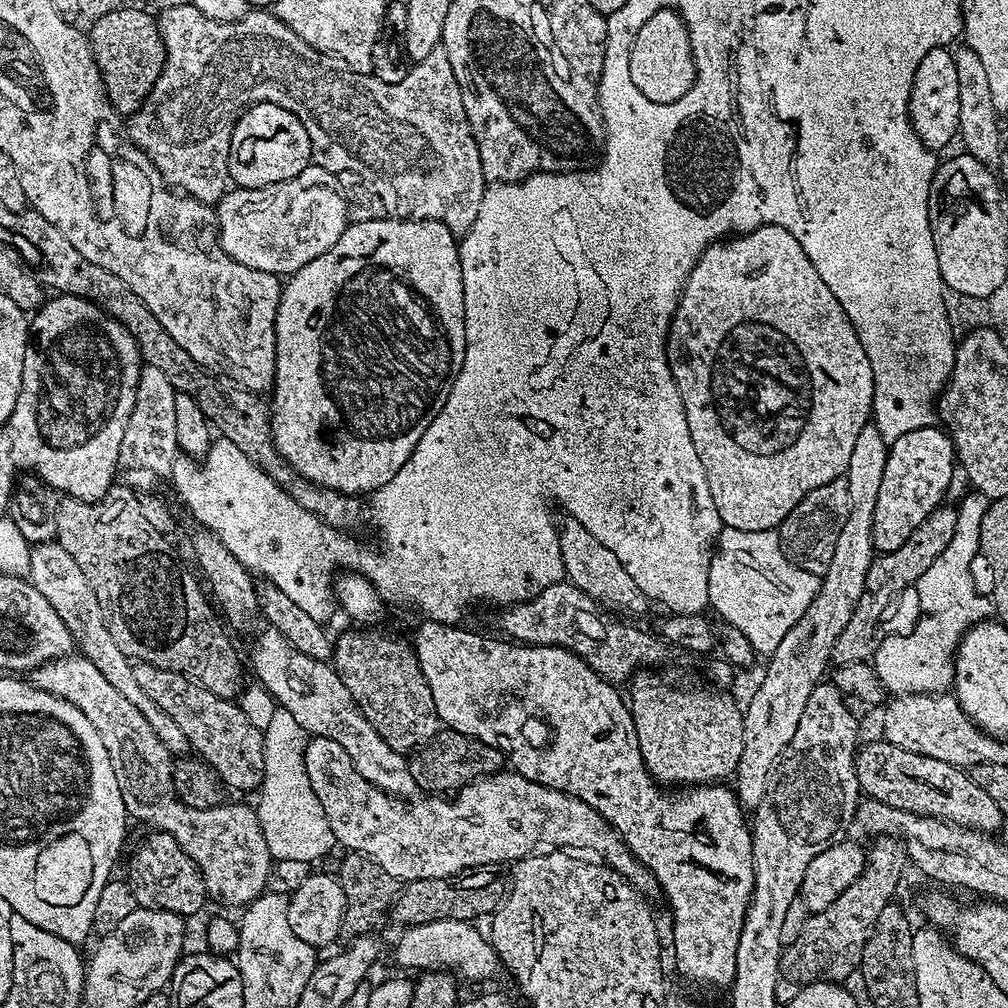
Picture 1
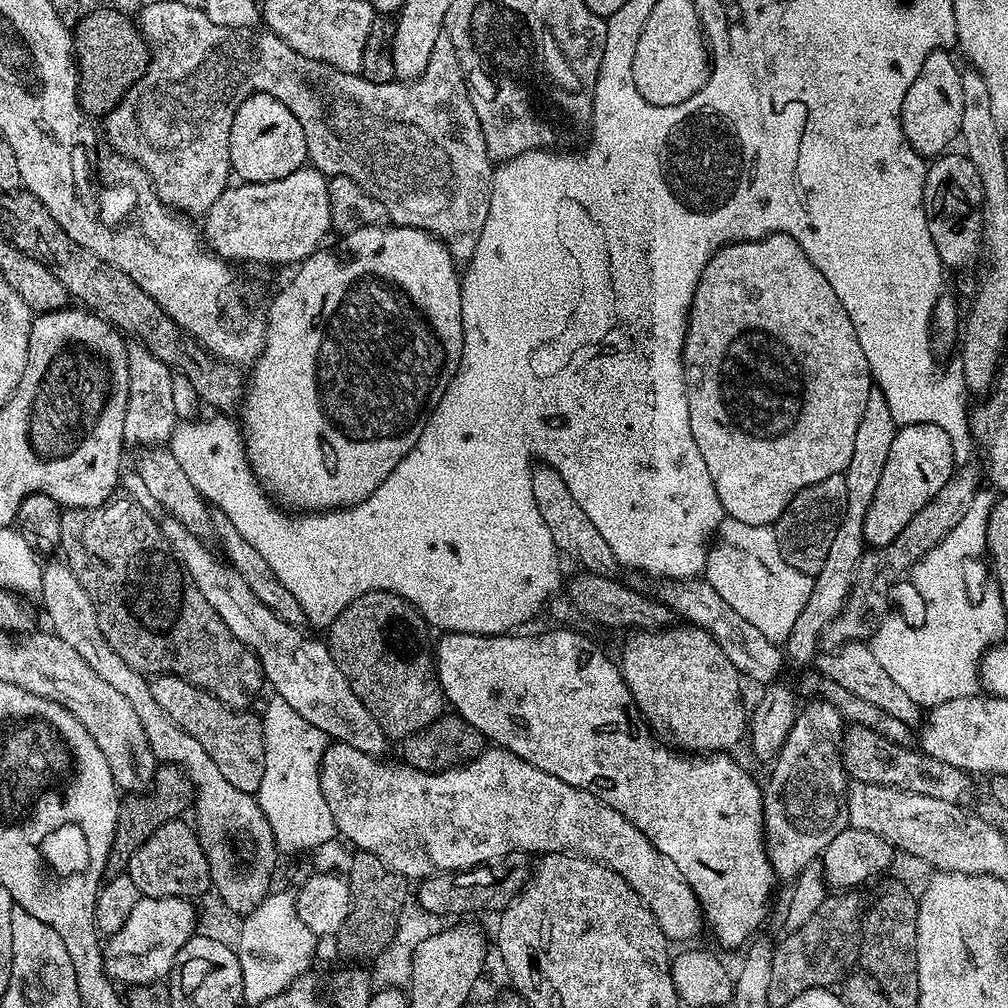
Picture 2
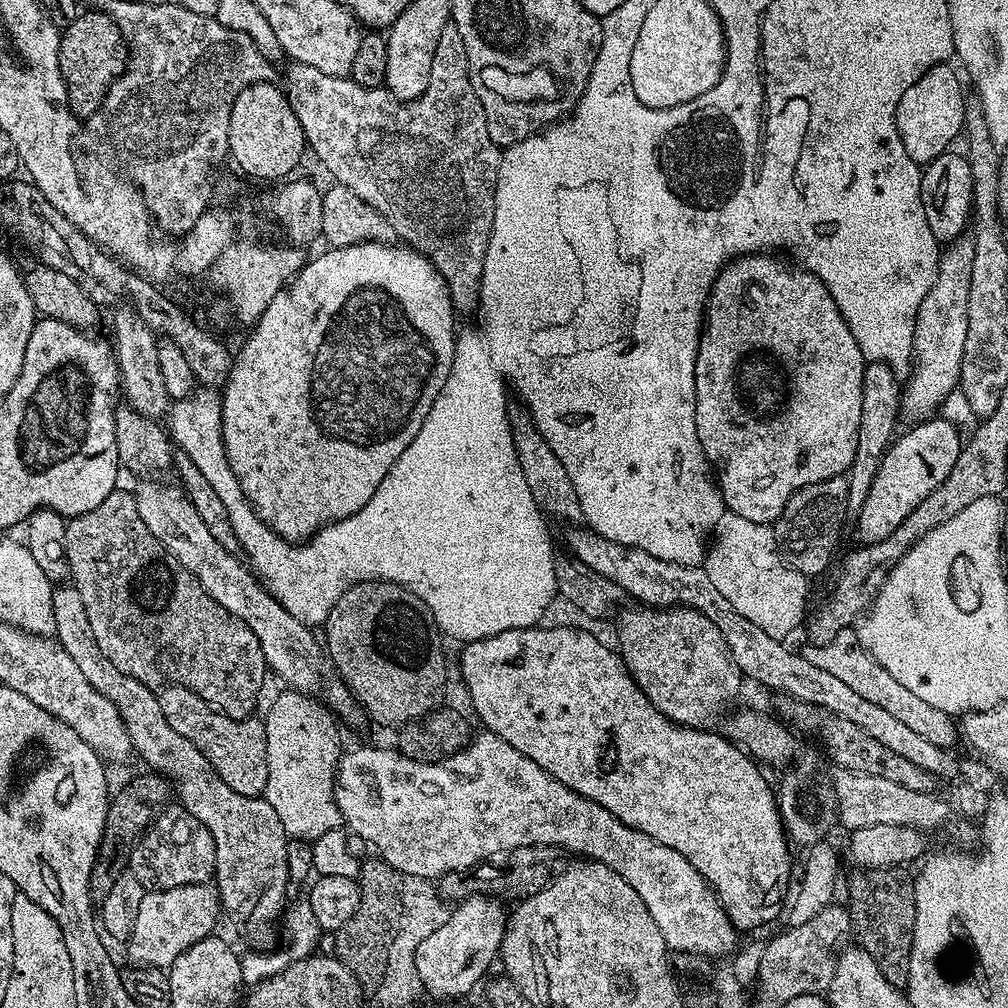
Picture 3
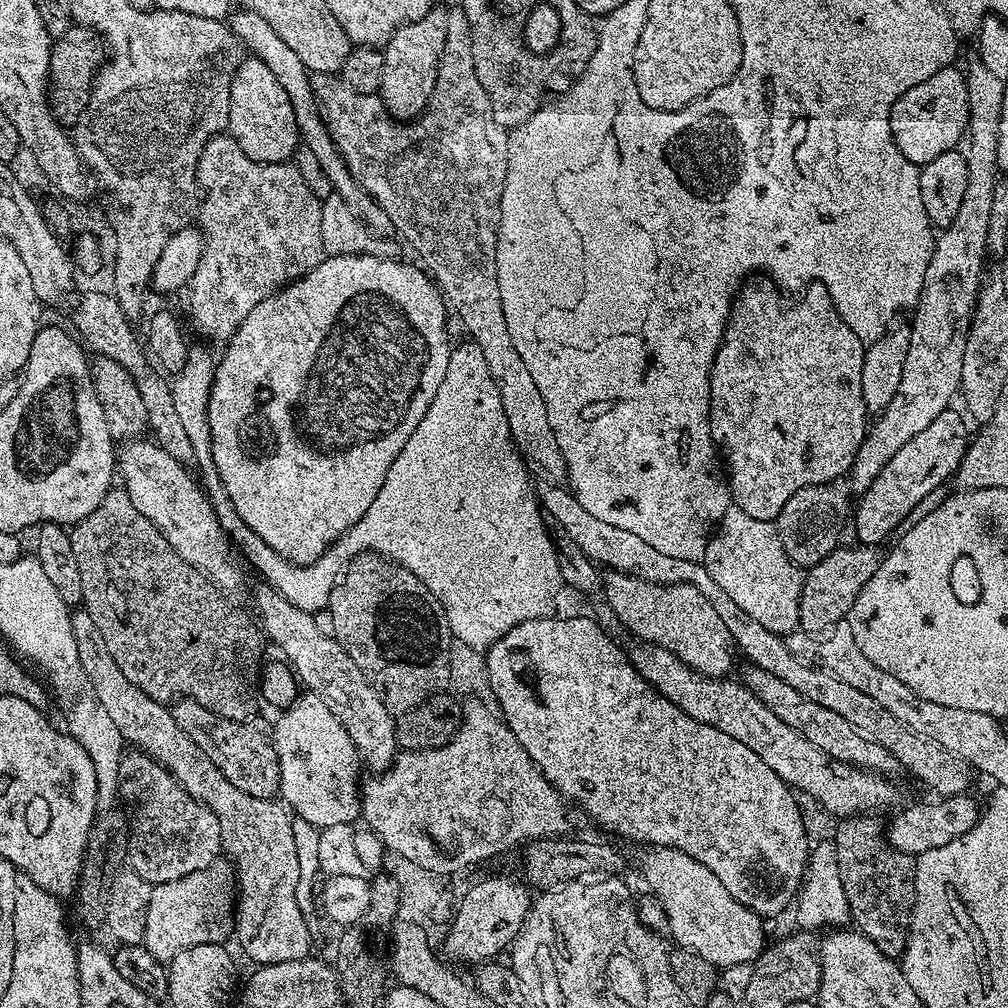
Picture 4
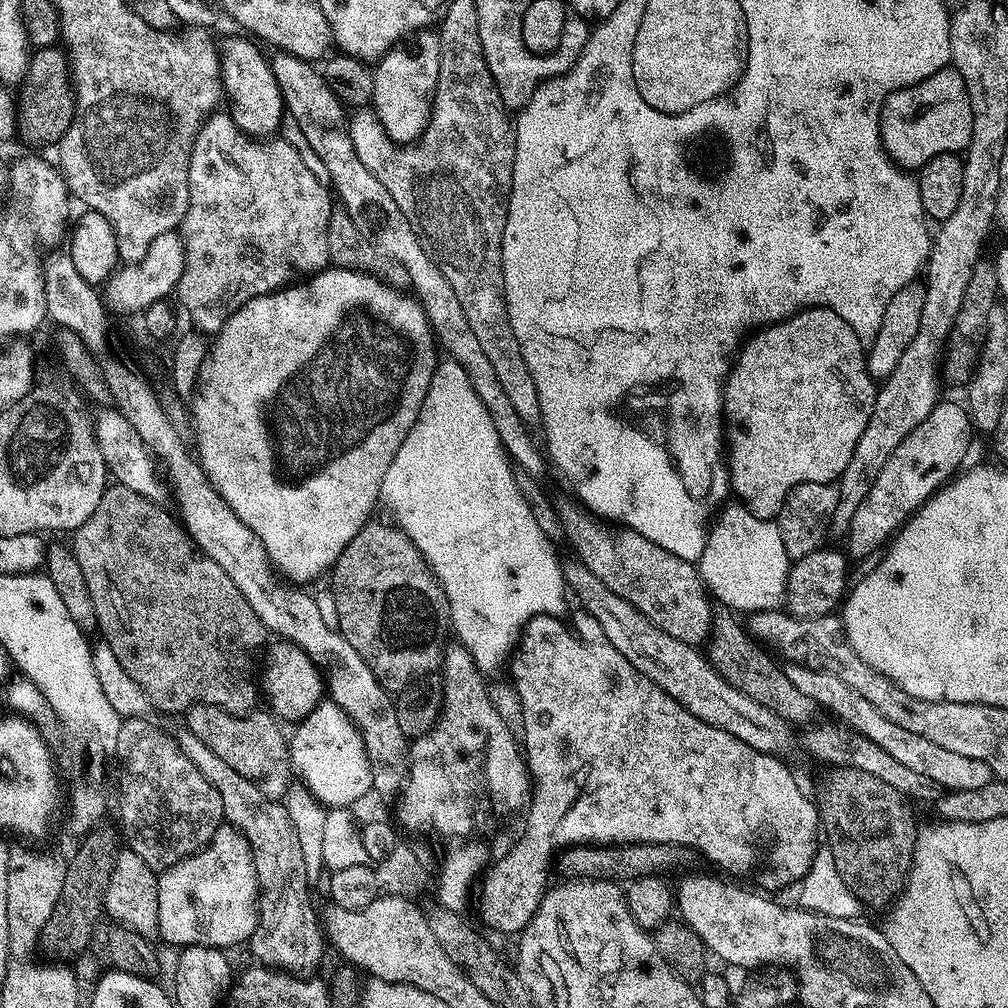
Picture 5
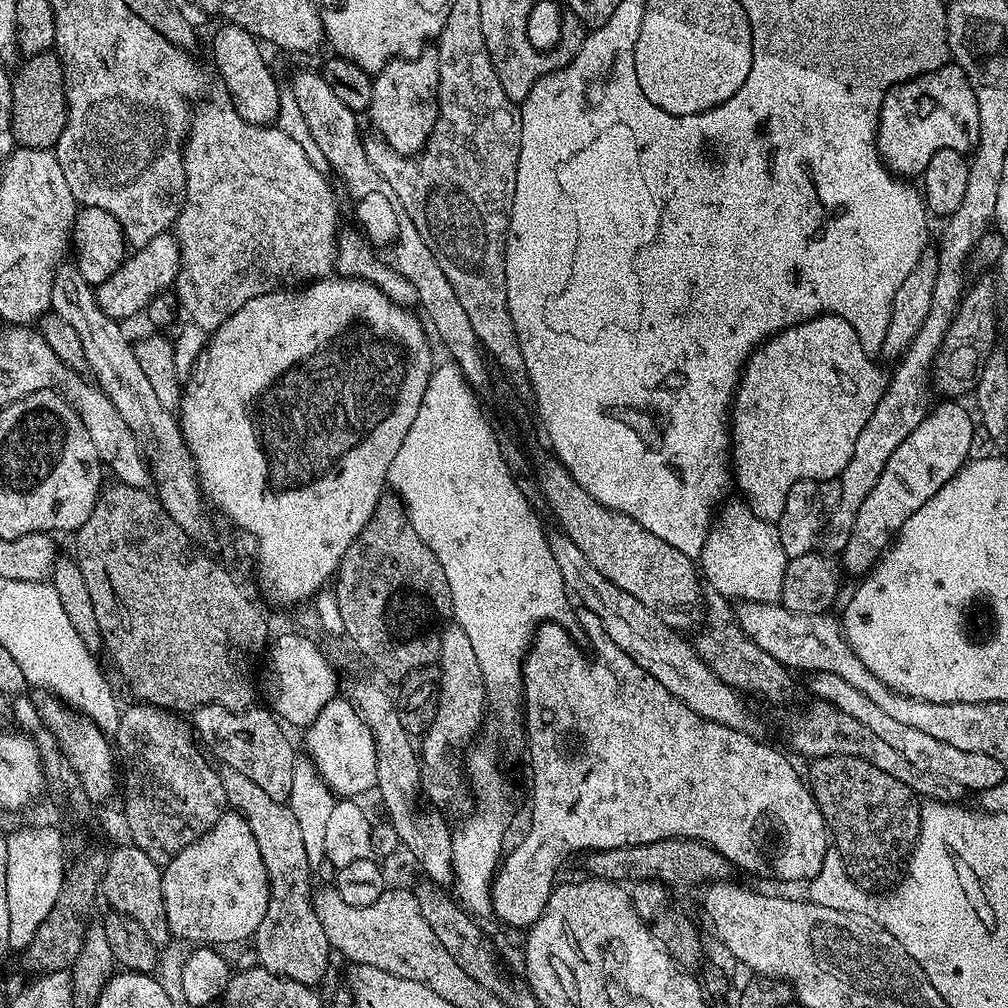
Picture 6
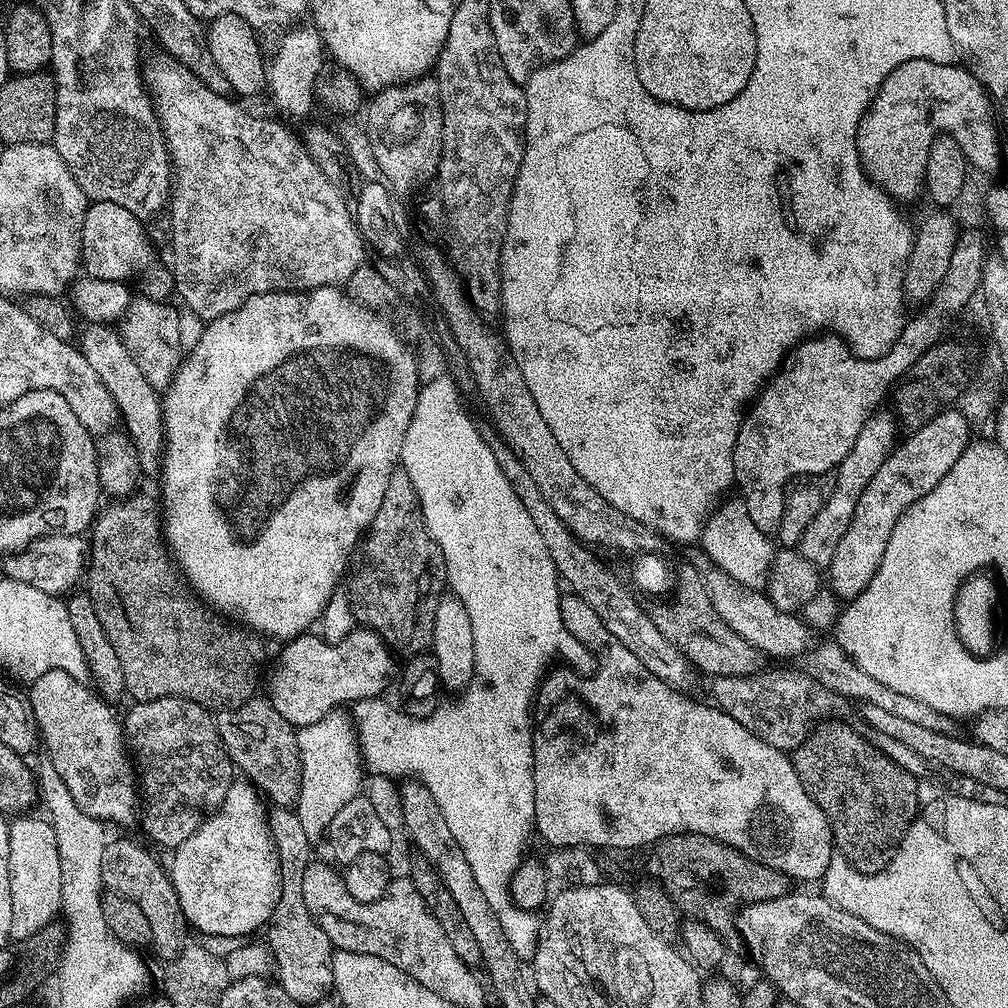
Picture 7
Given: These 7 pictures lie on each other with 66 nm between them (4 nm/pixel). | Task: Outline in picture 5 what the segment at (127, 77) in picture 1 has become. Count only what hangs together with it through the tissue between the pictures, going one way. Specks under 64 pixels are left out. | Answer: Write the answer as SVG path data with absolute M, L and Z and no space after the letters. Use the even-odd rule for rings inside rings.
M63 47L36 48L31 53L28 73L22 82L24 101L18 104L18 132L32 144L55 145L70 130L76 113L76 89L70 56Z

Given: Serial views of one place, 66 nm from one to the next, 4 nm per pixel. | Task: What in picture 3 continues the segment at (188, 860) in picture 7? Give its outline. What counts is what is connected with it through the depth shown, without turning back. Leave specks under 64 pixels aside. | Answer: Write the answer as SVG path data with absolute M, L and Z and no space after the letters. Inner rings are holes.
M211 883L207 884L187 884L186 886L178 886L170 890L145 891L142 898L142 906L138 906L138 918L134 918L134 930L128 935L126 947L128 952L134 959L140 960L141 965L149 968L158 968L167 970L190 946L194 946L194 942L206 939L207 936L213 935L217 931L216 919L222 913L222 905L220 903L220 893Z

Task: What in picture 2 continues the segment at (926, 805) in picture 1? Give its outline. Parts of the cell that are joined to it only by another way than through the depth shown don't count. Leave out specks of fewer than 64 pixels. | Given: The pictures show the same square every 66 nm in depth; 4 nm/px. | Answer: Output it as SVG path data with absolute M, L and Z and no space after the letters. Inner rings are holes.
M852 726L844 733L844 768L853 781L861 780L867 784L904 788L926 798L942 798L942 802L951 804L963 801L963 796L968 792L969 773L958 770L958 766L938 762L938 758L913 748L908 744L895 744L893 740L887 740L885 736L869 728Z

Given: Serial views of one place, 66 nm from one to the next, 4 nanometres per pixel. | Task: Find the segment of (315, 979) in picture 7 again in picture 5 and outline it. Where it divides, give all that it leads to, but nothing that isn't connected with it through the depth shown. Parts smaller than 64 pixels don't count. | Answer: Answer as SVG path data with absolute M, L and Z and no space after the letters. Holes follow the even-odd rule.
M191 738L185 739L182 752L188 757L193 767L203 774L205 779L212 784L212 789L220 795L224 819L231 827L244 836L245 842L252 852L252 862L256 871L256 886L258 892L258 911L256 925L252 931L250 947L257 956L261 965L277 970L285 970L293 974L304 974L307 968L316 968L324 956L326 936L322 931L322 924L316 921L316 912L312 909L312 900L308 897L310 882L306 878L306 866L302 862L302 849L298 843L298 834L294 834L294 826L288 817L288 809L283 803L267 800L256 787L246 778L242 778L236 770L230 770L222 758L214 754L205 746Z

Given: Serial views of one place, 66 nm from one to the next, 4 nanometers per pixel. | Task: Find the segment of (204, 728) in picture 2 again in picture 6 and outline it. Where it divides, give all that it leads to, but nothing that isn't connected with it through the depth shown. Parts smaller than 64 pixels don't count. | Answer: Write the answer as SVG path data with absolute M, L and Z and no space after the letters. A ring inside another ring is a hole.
M207 704L195 709L190 716L193 729L212 747L212 752L221 760L224 768L246 774L250 782L262 786L272 800L287 801L294 774L298 770L296 752L283 732L281 721L267 707L249 707L243 712L229 712L217 704Z

